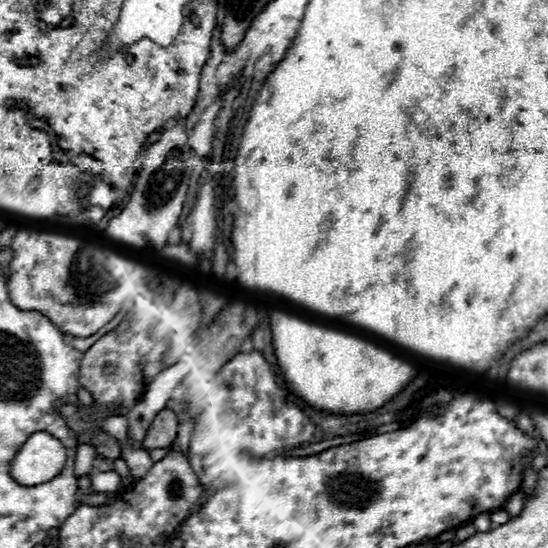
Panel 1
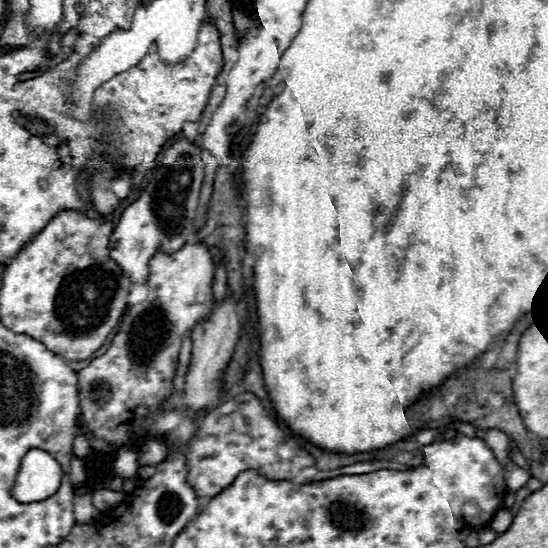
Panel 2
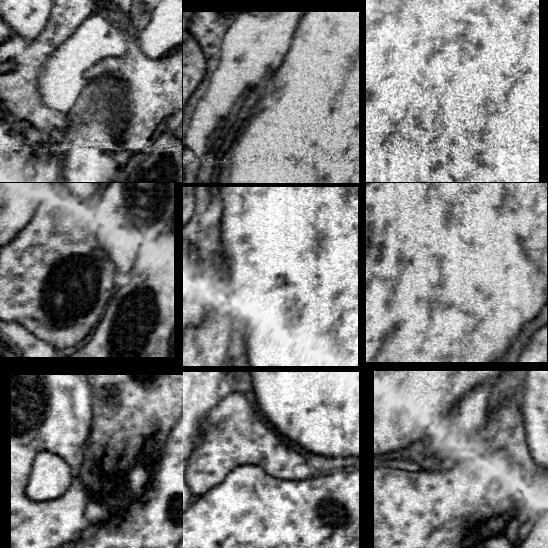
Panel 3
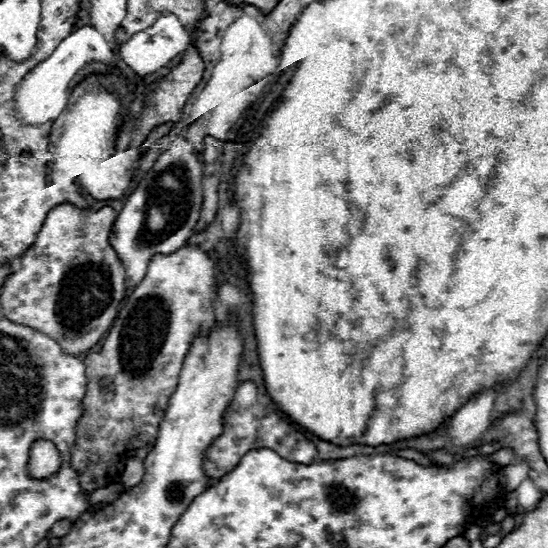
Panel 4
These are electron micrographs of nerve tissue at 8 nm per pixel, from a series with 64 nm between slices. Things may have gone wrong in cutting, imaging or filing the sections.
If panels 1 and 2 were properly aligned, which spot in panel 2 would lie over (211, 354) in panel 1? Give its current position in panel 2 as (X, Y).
(214, 394)

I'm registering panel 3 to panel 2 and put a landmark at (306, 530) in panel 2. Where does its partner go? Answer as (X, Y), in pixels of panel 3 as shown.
(299, 528)

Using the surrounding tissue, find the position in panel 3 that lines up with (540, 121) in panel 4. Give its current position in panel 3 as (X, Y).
(513, 124)

